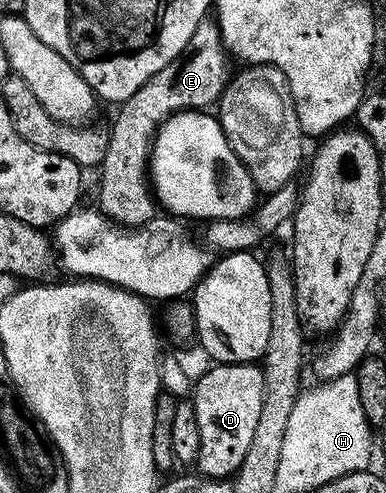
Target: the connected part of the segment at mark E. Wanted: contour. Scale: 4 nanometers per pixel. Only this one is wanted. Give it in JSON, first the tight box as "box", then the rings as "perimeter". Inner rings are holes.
{"box":[96,19,231,229],"perimeter":[[[206,19],[195,27],[195,35],[191,35],[187,47],[183,47],[176,59],[167,63],[163,71],[151,75],[151,79],[131,95],[131,99],[120,102],[118,109],[121,110],[113,121],[113,129],[108,130],[107,155],[99,166],[101,190],[97,193],[96,202],[99,212],[114,225],[137,229],[158,216],[159,205],[151,188],[147,164],[153,138],[161,124],[174,113],[205,111],[216,106],[231,76],[229,64],[231,61],[225,52],[216,20]]]}

